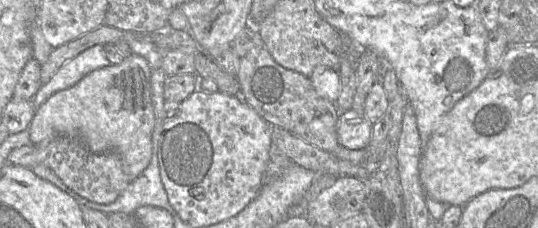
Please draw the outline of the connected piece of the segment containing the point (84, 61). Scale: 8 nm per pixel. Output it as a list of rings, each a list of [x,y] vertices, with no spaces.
[[[96,44],[84,50],[67,61],[49,82],[40,87],[32,98],[34,107],[39,108],[54,93],[72,87],[90,72],[110,64],[105,55],[104,45]]]

